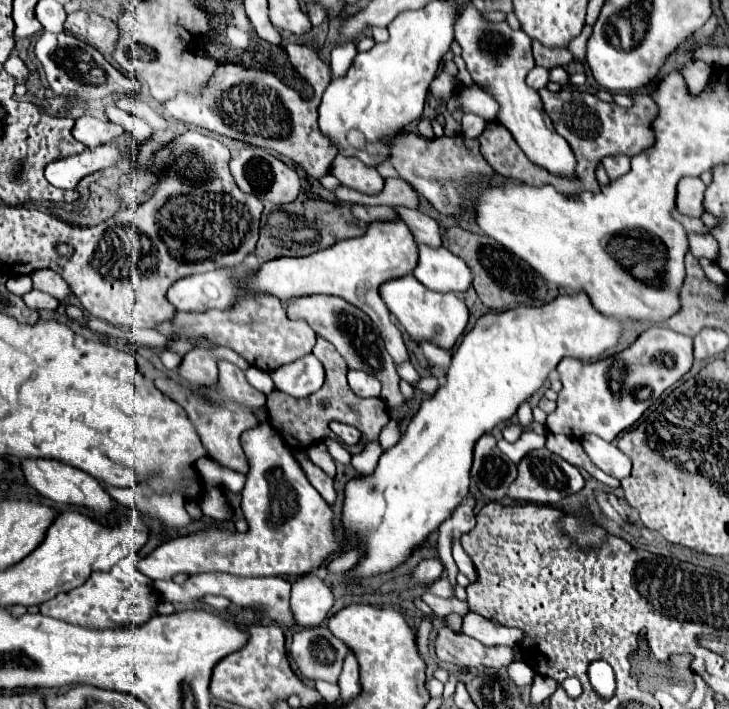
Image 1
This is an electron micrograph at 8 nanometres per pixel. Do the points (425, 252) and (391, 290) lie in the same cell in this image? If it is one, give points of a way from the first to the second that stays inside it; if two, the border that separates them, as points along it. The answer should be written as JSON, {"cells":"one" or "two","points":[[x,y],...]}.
{"cells":"two","points":[[413,274],[429,290],[439,291],[440,293],[452,292],[460,295]]}

